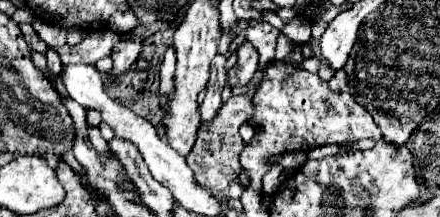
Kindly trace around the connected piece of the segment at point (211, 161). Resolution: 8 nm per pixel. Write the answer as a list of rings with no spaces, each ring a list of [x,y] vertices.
[[[229,97],[225,105],[217,111],[217,115],[201,123],[197,131],[197,141],[187,155],[187,165],[193,169],[197,183],[207,187],[213,195],[225,191],[231,181],[239,179],[241,165],[239,165],[239,153],[243,151],[243,141],[239,139],[239,127],[251,119],[251,99],[249,97]]]

